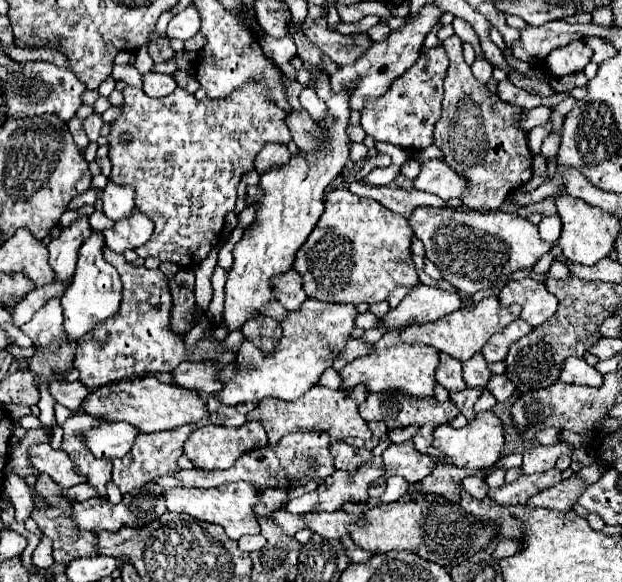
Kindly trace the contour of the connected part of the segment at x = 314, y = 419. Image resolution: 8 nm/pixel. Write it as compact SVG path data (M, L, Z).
M313 386L299 400L293 400L293 402L265 398L257 404L255 410L247 414L247 420L259 420L265 426L269 444L275 444L281 436L291 434L291 432L327 432L337 442L349 436L369 440L371 430L367 428L367 422L357 412L357 406L365 402L367 398L367 390L363 388L365 386L357 386L349 396L345 396L343 390L329 390L323 386Z

